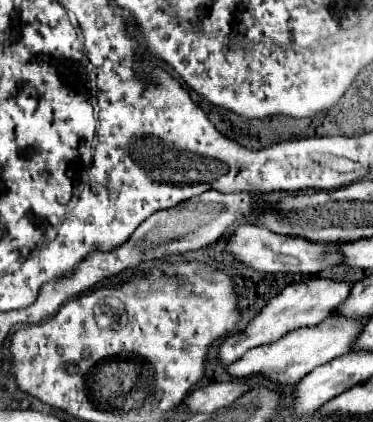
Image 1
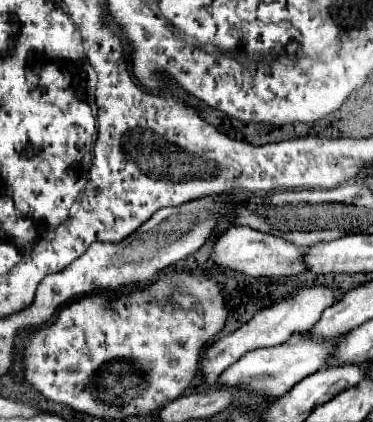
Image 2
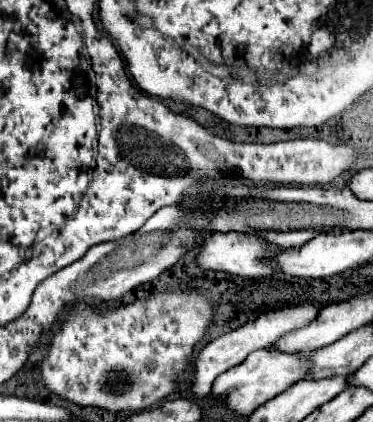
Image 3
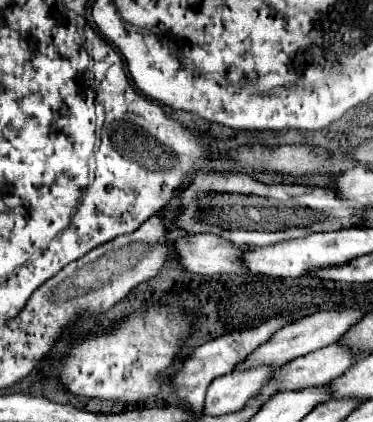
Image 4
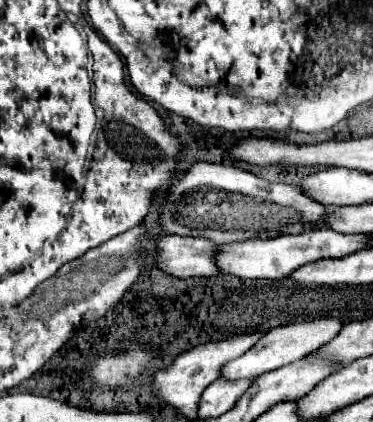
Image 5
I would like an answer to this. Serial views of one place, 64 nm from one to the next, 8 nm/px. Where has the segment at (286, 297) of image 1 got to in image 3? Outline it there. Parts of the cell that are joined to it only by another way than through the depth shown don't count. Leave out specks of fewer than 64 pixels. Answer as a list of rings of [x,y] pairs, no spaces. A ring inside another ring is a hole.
[[[304,302],[304,304],[294,304],[290,308],[280,308],[280,310],[274,310],[274,312],[268,312],[268,314],[262,314],[258,316],[254,322],[248,322],[224,336],[218,336],[216,340],[208,342],[202,352],[198,354],[198,358],[194,360],[194,370],[196,370],[196,376],[192,378],[192,392],[196,396],[208,396],[210,390],[212,390],[212,384],[216,380],[216,376],[220,376],[222,372],[226,372],[228,368],[240,364],[250,352],[254,350],[260,350],[260,348],[270,348],[272,344],[276,344],[276,340],[280,340],[282,336],[286,336],[288,332],[292,330],[298,330],[298,328],[304,328],[306,324],[310,324],[312,320],[316,320],[316,314],[320,312],[324,304],[322,302]]]

